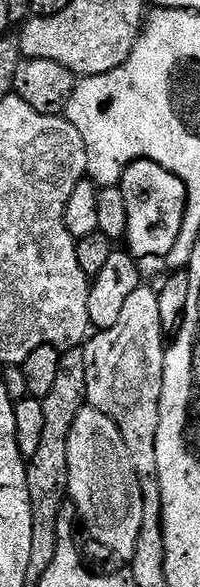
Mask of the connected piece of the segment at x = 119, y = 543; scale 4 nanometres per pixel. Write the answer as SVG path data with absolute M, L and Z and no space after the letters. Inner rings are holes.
M84 405L69 429L67 442L69 469L67 493L74 503L78 518L87 531L107 551L117 558L129 561L137 549L137 537L143 520L143 494L141 481L133 469L129 449L117 429L117 425L105 413L90 405Z

